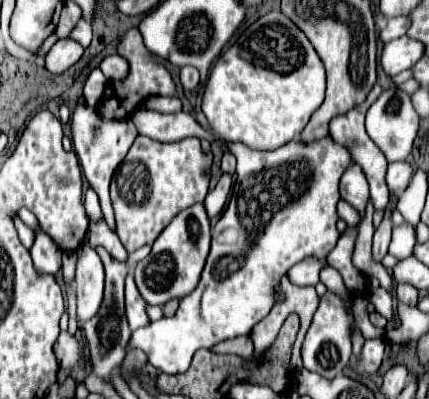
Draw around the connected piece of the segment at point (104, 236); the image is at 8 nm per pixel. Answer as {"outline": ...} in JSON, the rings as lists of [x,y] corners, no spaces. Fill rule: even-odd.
{"outline":[[[94,220],[88,226],[88,234],[86,234],[86,244],[96,248],[96,246],[106,246],[106,250],[114,256],[114,259],[120,262],[128,260],[128,252],[122,248],[122,242],[118,240],[118,236],[108,228],[106,220]]]}

